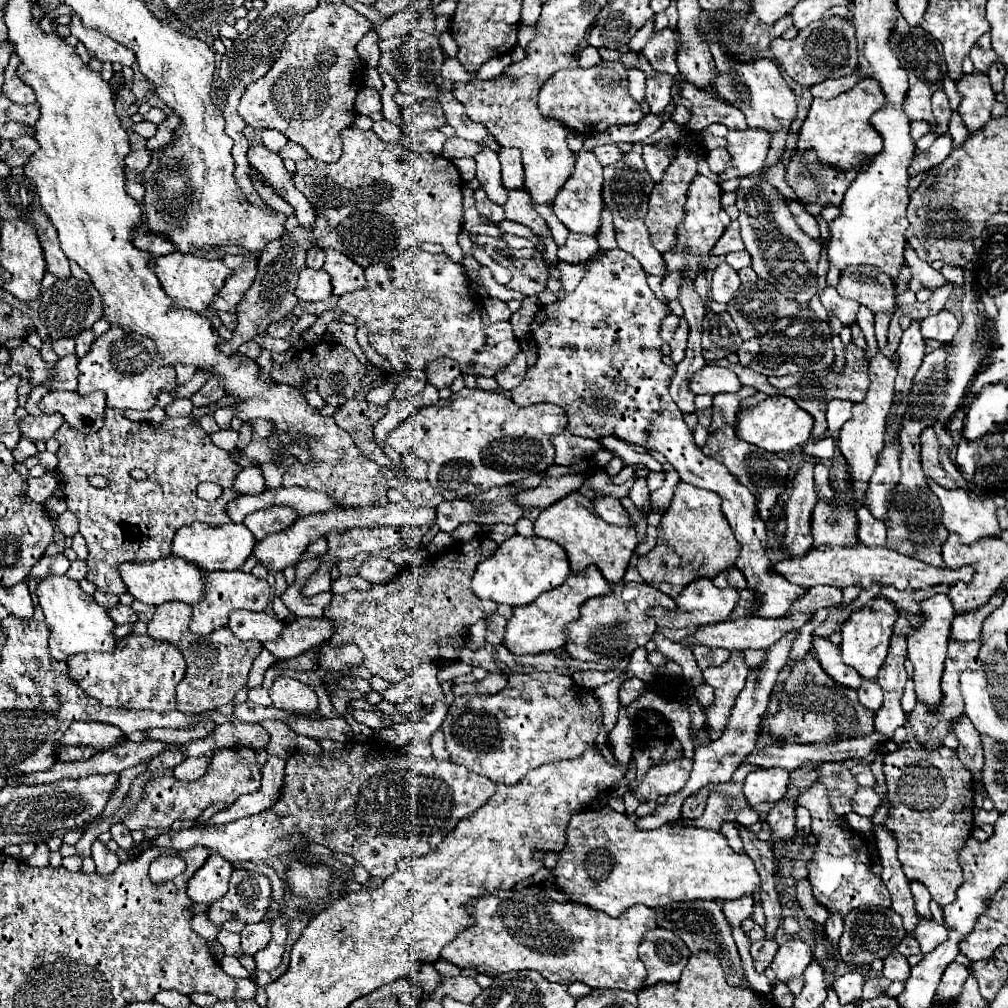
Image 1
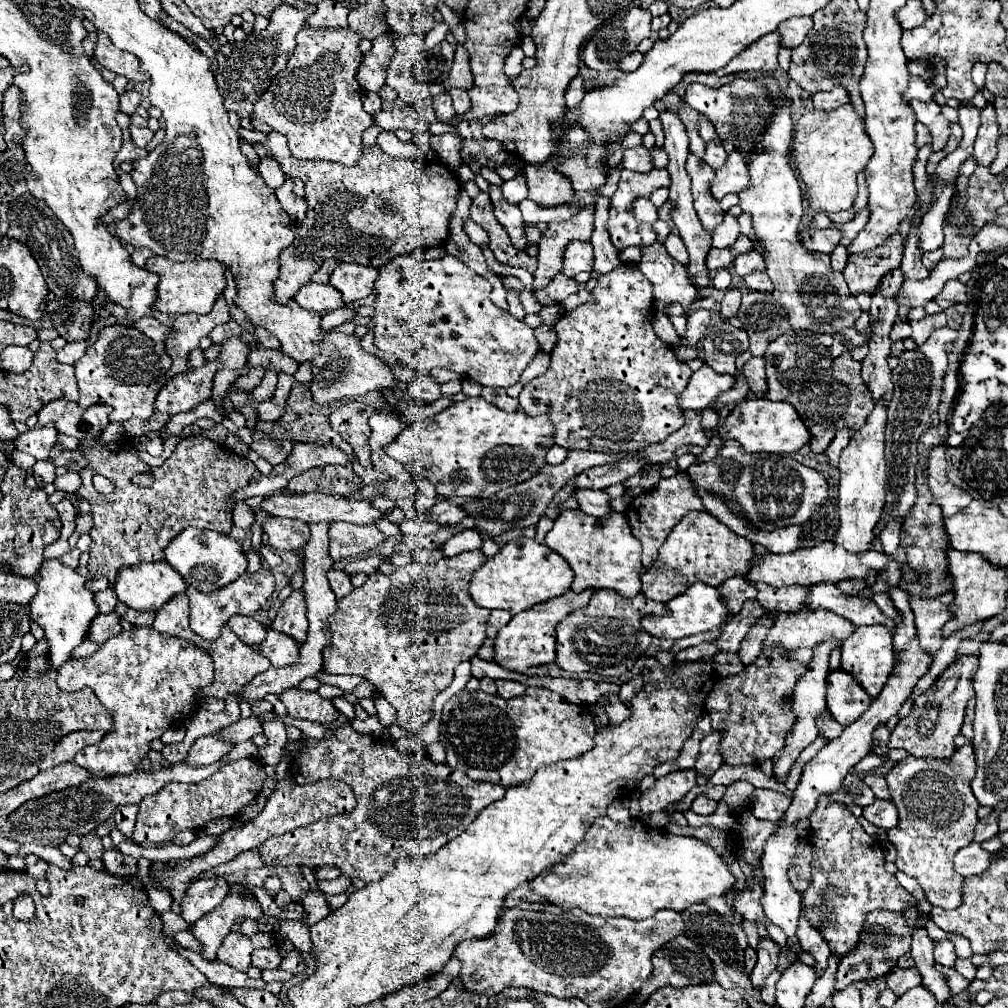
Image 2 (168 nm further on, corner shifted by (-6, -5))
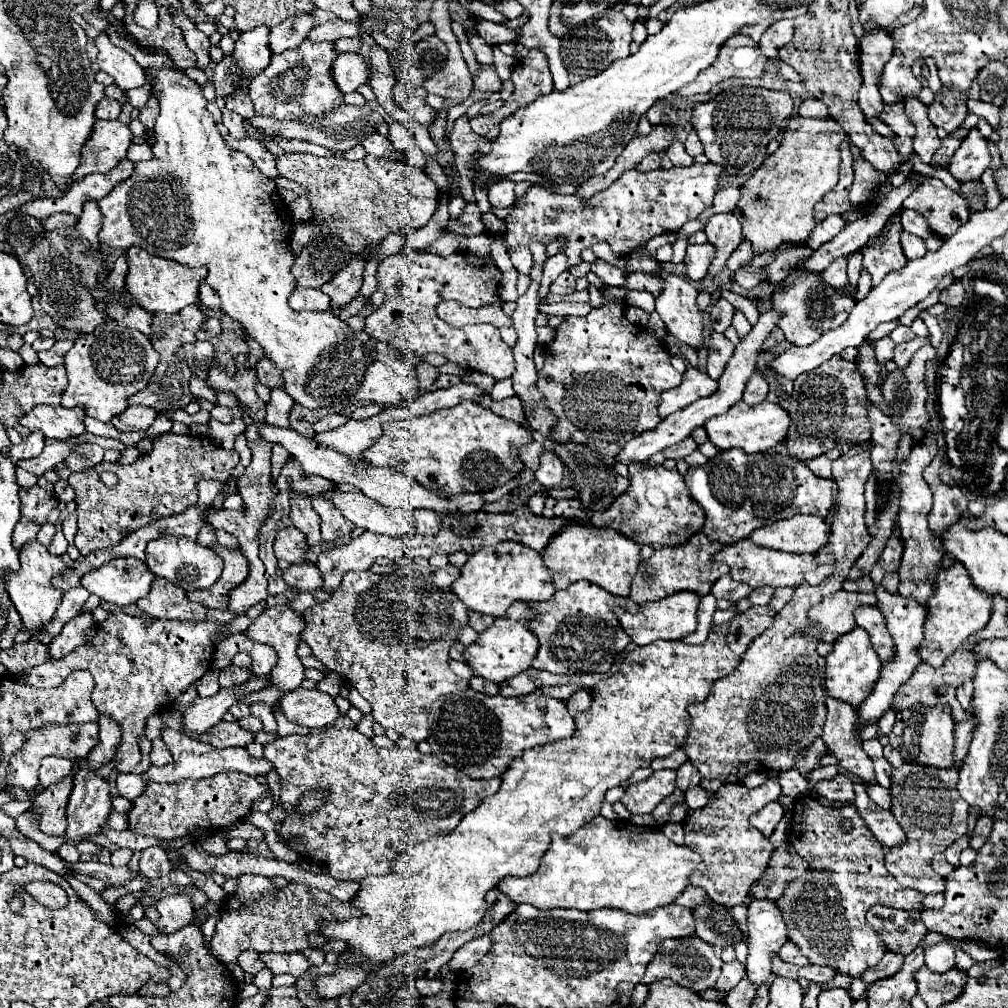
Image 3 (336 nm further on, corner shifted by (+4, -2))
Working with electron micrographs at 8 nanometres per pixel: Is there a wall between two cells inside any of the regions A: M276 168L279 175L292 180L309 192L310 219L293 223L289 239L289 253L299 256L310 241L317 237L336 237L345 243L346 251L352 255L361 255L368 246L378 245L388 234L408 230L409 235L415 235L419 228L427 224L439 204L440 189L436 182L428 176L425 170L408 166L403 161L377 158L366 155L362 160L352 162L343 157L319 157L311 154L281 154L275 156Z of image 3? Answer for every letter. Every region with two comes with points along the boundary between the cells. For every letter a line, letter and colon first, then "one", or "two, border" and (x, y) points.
A: one

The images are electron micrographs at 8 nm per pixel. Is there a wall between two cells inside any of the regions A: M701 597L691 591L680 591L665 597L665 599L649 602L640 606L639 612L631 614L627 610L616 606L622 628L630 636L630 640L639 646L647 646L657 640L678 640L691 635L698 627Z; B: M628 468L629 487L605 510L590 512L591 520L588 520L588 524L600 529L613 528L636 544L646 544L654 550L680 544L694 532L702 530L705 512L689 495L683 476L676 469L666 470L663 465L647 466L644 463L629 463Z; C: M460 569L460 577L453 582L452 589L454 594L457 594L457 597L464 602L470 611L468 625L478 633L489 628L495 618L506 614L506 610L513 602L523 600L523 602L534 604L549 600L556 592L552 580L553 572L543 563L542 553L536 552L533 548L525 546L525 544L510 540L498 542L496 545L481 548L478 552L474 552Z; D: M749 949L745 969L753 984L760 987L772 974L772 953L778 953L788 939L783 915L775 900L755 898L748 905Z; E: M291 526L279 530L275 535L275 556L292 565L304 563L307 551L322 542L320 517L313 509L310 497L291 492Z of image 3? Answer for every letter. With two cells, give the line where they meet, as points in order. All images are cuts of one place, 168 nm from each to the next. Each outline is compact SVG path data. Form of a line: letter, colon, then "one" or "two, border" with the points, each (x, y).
A: one
B: one
C: two, border (470, 611), (480, 611), (494, 618)
D: one
E: two, border (292, 525), (304, 536), (309, 547)

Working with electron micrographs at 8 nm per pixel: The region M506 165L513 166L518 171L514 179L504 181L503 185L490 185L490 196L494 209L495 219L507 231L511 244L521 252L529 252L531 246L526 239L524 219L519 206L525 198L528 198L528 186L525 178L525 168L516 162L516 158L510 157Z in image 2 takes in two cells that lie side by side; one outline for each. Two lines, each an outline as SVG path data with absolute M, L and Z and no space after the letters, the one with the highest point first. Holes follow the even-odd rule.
M512 157L507 159L506 165L516 168L518 175L514 179L504 181L503 185L501 185L501 192L507 203L518 206L525 198L528 198L528 186L524 174L525 168L516 162L516 158Z
M491 184L490 188L488 188L488 195L492 202L495 219L503 227L503 230L507 231L513 247L521 252L529 252L531 246L529 246L526 239L524 219L519 206L505 201L501 186Z

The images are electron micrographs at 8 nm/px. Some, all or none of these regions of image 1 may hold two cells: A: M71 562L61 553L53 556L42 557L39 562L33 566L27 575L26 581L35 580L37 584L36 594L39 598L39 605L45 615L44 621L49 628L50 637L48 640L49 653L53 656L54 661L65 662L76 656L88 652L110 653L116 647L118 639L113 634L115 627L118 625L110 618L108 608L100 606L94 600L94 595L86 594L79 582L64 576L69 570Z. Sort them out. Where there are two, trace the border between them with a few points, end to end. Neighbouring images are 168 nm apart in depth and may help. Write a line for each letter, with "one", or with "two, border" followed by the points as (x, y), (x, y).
A: two, border (63, 575), (47, 574), (38, 583)

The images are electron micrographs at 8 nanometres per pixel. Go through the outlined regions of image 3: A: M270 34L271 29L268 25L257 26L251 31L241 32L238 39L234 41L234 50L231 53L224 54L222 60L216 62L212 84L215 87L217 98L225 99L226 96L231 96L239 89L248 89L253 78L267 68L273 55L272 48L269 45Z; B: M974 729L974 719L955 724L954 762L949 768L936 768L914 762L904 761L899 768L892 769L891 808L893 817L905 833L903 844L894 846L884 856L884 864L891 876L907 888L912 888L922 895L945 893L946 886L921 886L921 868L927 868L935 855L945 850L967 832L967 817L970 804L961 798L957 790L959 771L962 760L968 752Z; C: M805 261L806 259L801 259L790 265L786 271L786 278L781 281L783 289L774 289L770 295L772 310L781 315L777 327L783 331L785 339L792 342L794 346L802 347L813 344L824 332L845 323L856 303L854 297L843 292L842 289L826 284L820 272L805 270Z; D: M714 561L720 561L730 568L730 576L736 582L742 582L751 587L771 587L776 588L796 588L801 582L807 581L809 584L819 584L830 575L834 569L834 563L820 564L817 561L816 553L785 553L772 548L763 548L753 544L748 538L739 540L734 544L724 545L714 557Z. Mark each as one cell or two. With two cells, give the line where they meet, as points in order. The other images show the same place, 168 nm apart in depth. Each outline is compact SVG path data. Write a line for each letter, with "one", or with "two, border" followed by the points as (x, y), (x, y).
A: one
B: one
C: one
D: one

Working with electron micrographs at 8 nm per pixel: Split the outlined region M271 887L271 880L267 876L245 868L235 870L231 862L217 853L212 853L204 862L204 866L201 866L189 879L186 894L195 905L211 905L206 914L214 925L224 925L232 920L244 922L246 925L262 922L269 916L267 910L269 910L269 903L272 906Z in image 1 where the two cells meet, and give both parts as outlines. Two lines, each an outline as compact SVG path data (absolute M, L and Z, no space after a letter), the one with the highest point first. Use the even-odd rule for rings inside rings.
M212 853L195 875L189 879L186 894L195 905L213 904L227 893L230 876L235 868L231 862Z
M237 868L230 876L229 889L221 899L216 900L206 913L214 925L224 925L228 921L246 924L262 922L269 916L271 901L271 880L267 876Z

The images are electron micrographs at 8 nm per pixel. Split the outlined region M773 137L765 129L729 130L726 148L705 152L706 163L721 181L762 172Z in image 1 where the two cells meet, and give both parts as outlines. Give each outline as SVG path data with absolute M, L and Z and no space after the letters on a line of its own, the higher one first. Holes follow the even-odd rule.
M765 129L729 130L725 139L730 162L719 175L721 181L762 172L774 133Z
M715 148L711 151L705 152L706 163L709 166L711 172L714 172L718 176L725 171L727 164L730 162L729 151L726 148Z

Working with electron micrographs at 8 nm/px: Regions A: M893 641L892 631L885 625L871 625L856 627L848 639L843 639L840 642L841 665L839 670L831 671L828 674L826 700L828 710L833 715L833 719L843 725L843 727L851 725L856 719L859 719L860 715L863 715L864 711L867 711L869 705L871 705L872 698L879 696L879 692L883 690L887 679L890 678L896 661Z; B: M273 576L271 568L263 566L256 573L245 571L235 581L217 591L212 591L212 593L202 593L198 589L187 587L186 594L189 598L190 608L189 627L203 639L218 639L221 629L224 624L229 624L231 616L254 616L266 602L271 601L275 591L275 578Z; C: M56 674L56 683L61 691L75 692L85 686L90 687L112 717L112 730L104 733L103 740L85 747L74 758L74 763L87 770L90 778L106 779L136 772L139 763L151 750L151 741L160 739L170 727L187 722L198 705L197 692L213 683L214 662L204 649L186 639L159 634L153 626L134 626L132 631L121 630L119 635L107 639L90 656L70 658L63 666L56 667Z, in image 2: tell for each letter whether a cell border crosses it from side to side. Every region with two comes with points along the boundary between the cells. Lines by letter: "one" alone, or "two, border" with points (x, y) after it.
A: two, border (839, 668), (846, 671), (872, 697)
B: one
C: one

